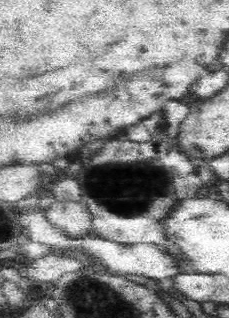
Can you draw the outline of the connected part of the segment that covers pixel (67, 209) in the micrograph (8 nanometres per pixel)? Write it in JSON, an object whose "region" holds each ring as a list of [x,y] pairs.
{"region":[[[56,201],[42,212],[46,223],[68,239],[83,239],[91,234],[90,215],[83,203]]]}

